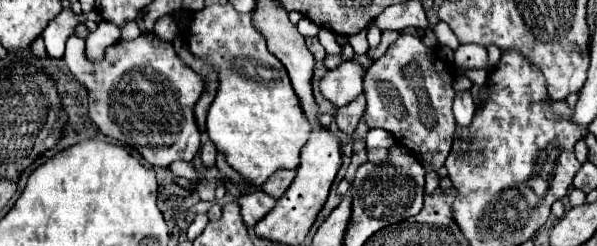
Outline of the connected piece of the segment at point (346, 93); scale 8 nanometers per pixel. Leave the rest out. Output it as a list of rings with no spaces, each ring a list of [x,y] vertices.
[[[346,61],[336,69],[326,71],[320,79],[320,93],[334,107],[352,103],[362,93],[362,67],[356,61]]]

